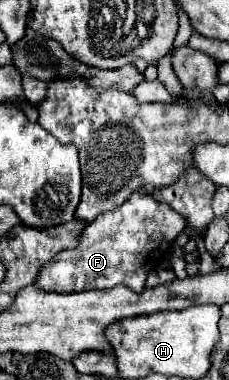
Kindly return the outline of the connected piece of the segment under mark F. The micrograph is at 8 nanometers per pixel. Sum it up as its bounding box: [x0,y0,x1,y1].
[34,191,182,293]

